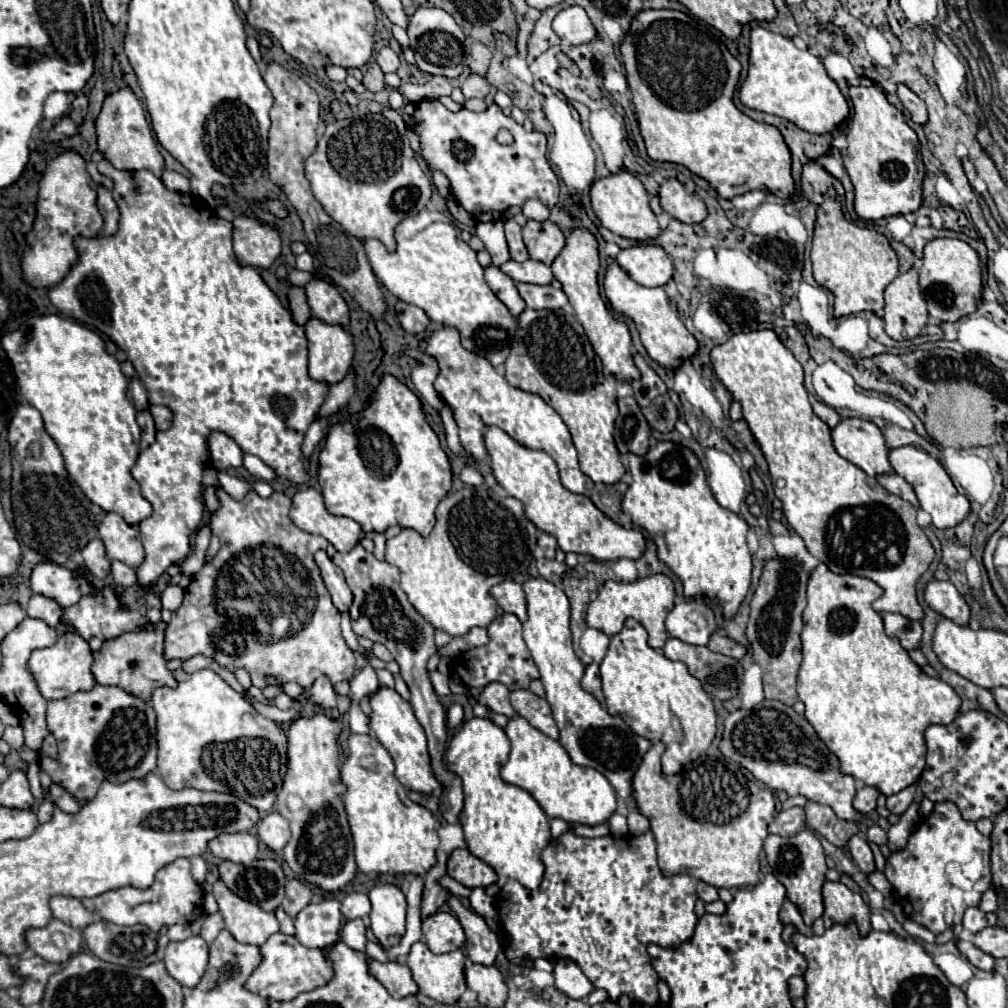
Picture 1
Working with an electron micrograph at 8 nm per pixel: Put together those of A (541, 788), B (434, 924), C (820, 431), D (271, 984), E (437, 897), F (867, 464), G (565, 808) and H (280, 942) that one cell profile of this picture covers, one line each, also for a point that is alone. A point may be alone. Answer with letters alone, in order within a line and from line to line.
A G
B
C
D H
E
F

